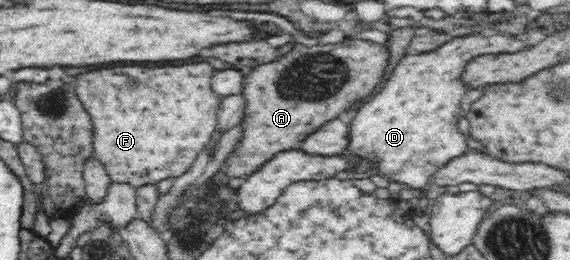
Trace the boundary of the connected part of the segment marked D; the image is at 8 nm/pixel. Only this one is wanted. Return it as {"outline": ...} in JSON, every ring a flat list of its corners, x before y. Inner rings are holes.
{"outline":[[465,36,457,38,453,42,443,44,441,48,417,56,405,56,397,70,391,74,387,80,385,88,381,88,357,114,353,122,353,132,351,132,351,144,349,149,359,152,371,152,379,154,379,164,377,173,382,175,389,182,400,183,401,186,411,189,423,189,429,186,432,175,445,164,449,164,455,158,461,158,469,154,473,149,469,147,469,135,462,134,459,124,465,116,463,110,463,100,467,96,470,88,465,82,465,72,467,66,473,58,489,54,489,52,521,52,529,46,529,40,517,38,515,36,495,36,495,38,477,38,477,36]]}

